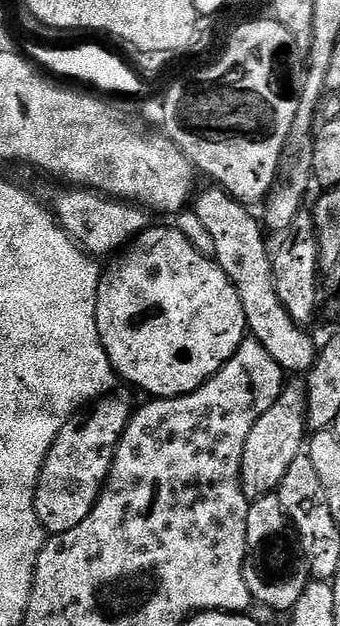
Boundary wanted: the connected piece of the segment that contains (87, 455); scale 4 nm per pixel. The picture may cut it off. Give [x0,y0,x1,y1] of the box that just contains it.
[35,394,133,534]

